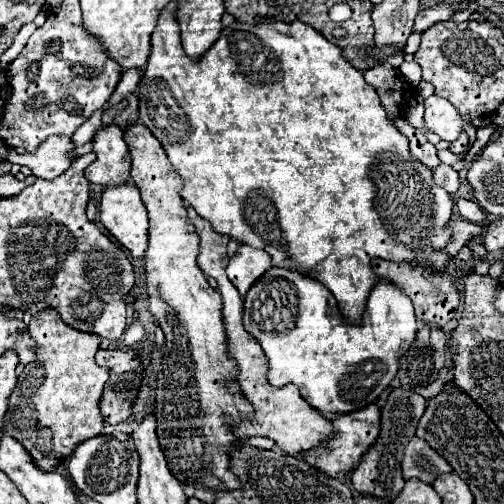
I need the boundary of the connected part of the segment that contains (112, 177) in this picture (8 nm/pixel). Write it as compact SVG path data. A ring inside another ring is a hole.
M117 126L101 128L93 136L93 152L97 160L85 170L85 178L99 186L119 186L129 180L131 156L123 140L123 132Z

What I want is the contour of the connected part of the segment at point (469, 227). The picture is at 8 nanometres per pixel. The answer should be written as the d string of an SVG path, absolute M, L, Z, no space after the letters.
M453 218L453 238L451 238L451 244L447 246L447 252L457 254L465 244L469 244L469 240L479 236L481 232L483 232L481 224L473 224L473 222L467 222L461 218L457 218L457 220Z

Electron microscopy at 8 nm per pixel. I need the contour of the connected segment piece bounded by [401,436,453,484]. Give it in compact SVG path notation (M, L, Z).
M417 436L405 446L401 466L403 466L405 480L419 478L425 484L433 484L433 480L437 480L437 476L449 474L453 470L443 456L439 456L425 440L421 440Z

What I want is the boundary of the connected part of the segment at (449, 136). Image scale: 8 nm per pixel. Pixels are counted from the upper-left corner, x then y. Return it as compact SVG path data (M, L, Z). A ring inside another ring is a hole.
M429 96L425 100L425 126L435 132L441 140L453 142L459 138L463 126L461 126L461 116L453 108L451 102L439 96Z

